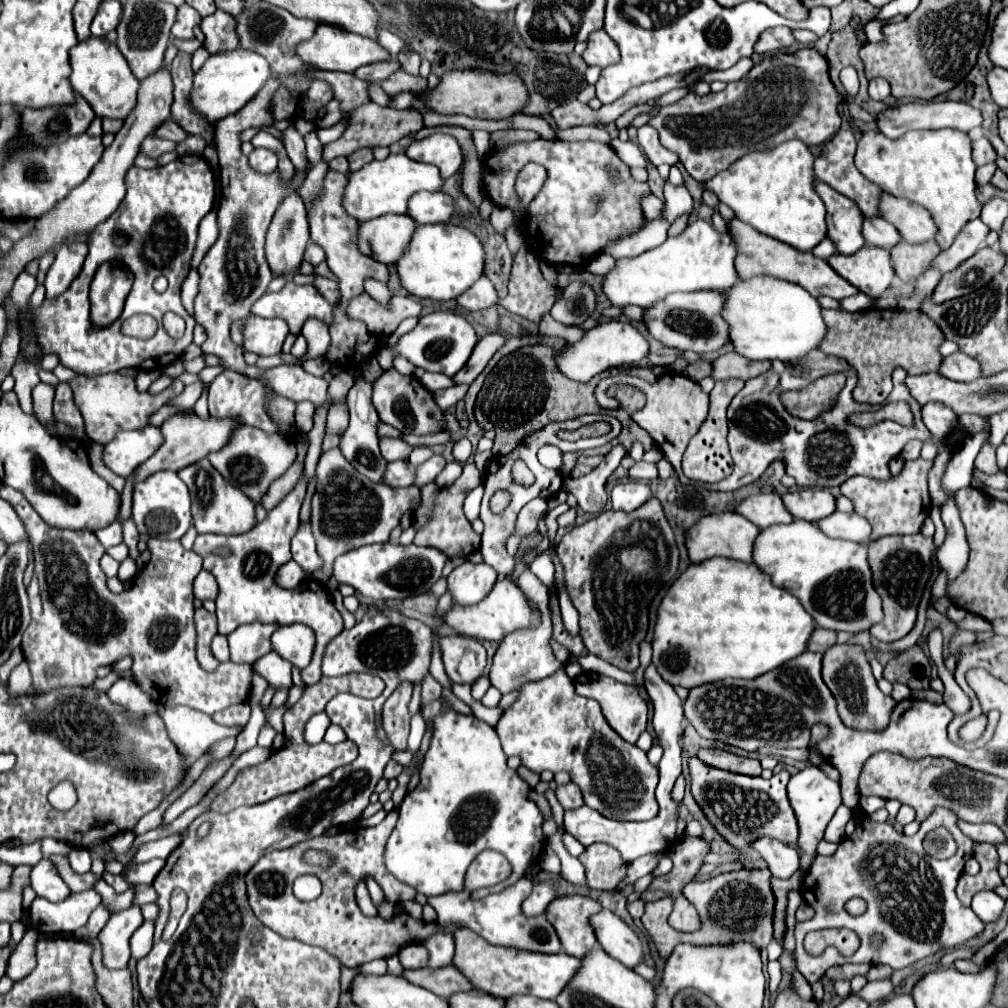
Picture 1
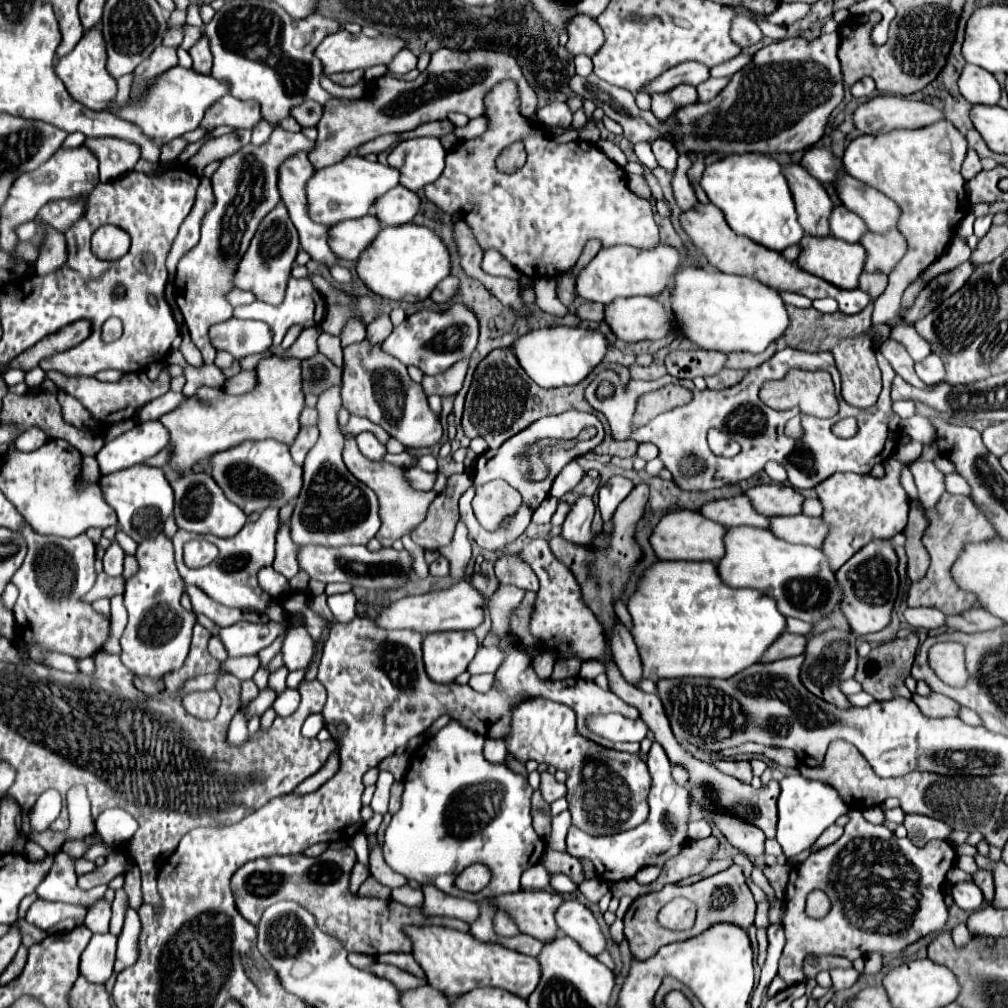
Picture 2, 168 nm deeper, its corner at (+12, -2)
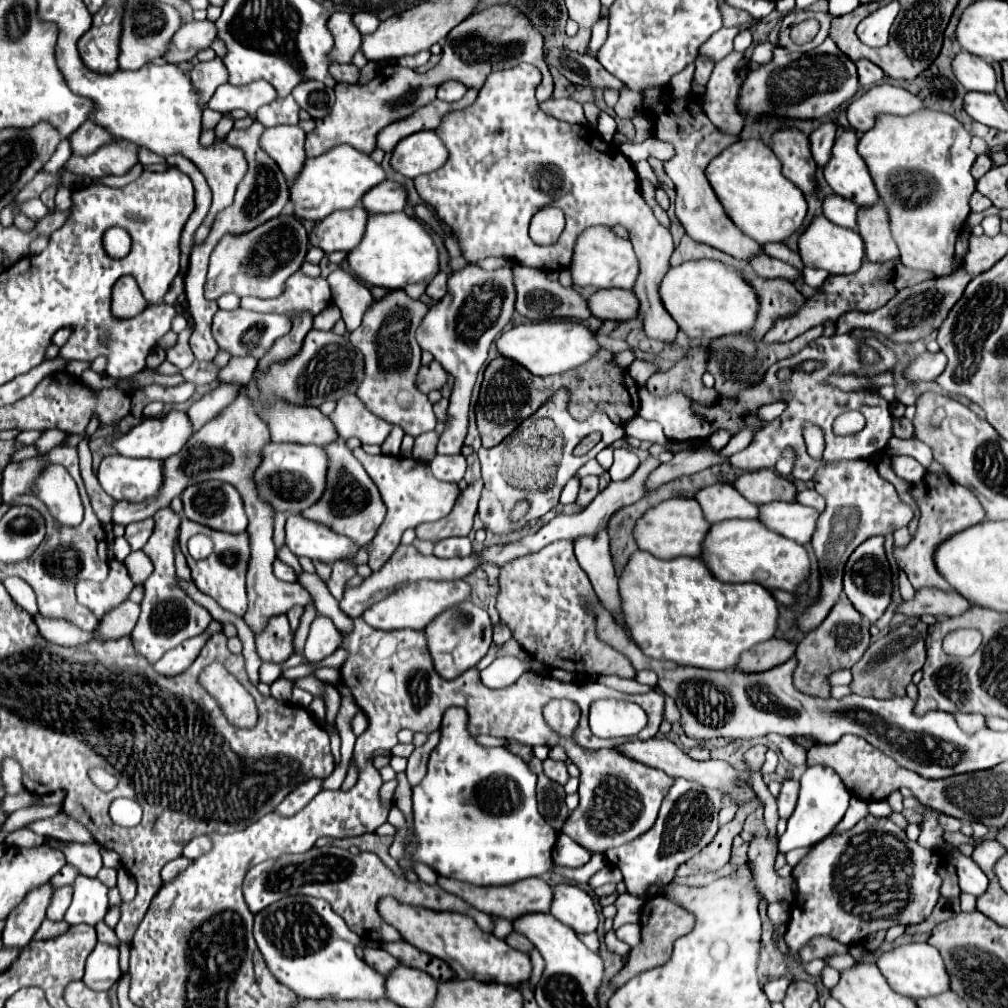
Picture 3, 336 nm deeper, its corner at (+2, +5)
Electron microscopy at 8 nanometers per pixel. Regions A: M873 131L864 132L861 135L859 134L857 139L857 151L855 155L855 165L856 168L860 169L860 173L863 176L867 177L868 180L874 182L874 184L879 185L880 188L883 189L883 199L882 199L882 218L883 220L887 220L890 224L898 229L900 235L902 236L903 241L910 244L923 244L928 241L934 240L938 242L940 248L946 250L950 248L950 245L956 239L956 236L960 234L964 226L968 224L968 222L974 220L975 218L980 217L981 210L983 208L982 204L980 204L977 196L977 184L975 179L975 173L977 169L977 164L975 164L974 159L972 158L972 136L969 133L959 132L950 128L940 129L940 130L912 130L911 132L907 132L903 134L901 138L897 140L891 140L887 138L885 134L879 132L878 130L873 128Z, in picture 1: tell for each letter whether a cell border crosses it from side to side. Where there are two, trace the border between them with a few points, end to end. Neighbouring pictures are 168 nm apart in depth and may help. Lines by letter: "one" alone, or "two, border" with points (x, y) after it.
A: two, border (883, 193), (891, 193), (894, 196), (903, 197), (921, 205), (934, 220), (936, 240)

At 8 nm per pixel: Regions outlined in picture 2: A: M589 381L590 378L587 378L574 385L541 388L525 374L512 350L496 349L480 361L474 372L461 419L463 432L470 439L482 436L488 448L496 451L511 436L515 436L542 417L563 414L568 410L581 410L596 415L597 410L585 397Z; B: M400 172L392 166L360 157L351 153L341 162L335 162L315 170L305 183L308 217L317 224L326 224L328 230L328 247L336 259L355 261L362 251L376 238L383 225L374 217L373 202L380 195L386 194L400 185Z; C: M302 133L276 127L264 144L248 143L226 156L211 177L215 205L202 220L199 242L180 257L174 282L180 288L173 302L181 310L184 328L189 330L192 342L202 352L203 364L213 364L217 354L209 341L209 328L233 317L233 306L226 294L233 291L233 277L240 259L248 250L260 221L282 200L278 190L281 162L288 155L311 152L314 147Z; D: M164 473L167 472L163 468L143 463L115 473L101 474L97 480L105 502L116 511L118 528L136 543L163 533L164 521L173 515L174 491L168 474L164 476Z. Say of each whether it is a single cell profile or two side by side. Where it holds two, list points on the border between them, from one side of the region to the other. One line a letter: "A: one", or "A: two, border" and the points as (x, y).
A: one
B: two, border (371, 214), (338, 221), (329, 226)
C: one
D: one

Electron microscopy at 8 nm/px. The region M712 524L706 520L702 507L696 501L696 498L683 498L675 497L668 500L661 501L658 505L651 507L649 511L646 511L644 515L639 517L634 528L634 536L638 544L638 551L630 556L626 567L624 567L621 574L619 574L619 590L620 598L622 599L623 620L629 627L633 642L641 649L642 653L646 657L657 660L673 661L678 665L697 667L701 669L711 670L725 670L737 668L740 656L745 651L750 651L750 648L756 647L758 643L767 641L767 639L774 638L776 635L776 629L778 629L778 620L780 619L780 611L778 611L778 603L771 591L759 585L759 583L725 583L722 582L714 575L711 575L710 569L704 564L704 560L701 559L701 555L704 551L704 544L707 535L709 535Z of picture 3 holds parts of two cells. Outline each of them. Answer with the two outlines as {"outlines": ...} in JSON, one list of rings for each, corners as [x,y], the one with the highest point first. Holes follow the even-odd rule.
{"outlines":[[[[675,497],[661,501],[639,517],[634,528],[638,550],[652,553],[657,559],[674,557],[699,557],[704,551],[704,544],[712,524],[706,520],[702,507],[696,498]]],[[[638,550],[630,556],[618,576],[623,620],[631,631],[633,642],[651,659],[701,669],[733,669],[737,668],[740,656],[745,651],[776,635],[780,611],[771,591],[754,582],[722,582],[711,575],[710,569],[699,557],[657,559],[652,553]]]]}

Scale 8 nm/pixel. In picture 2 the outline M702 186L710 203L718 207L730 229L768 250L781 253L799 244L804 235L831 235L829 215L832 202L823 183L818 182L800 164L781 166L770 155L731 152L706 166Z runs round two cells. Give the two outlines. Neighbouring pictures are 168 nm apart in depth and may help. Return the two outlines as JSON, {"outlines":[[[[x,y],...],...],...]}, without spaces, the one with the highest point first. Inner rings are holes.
{"outlines":[[[[731,152],[706,166],[702,186],[710,203],[721,210],[734,233],[781,253],[789,246],[799,244],[805,235],[798,223],[788,182],[783,176],[782,166],[770,155]]],[[[784,164],[783,178],[788,182],[792,199],[795,202],[798,223],[805,235],[825,237],[831,235],[829,215],[832,202],[823,183],[818,182],[800,164]]]]}

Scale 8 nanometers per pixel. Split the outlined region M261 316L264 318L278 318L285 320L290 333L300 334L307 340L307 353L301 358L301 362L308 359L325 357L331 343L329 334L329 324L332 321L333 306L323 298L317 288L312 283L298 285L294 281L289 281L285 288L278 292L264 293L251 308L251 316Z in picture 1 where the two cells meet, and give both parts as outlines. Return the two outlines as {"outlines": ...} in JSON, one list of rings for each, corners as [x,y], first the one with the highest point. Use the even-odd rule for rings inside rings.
{"outlines":[[[[289,281],[285,288],[278,292],[264,293],[251,308],[251,316],[261,316],[264,318],[278,318],[285,320],[288,324],[290,333],[300,334],[302,325],[308,317],[316,317],[327,325],[332,321],[333,306],[323,298],[317,288],[312,283],[298,285],[294,281]]],[[[308,317],[302,325],[300,335],[307,340],[307,353],[301,358],[301,362],[308,359],[325,357],[331,343],[329,325],[316,317]]]]}

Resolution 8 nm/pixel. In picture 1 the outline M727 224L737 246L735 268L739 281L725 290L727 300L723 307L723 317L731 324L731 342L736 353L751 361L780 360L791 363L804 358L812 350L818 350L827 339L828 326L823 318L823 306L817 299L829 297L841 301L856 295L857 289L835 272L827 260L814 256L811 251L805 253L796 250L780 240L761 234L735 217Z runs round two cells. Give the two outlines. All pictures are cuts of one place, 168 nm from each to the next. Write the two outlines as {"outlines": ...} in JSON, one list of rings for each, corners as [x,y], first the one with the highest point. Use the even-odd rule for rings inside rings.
{"outlines":[[[[735,217],[727,224],[730,235],[737,246],[735,268],[739,279],[750,280],[754,277],[774,277],[801,286],[817,299],[829,297],[841,301],[858,293],[850,282],[844,280],[838,272],[833,270],[827,260],[814,256],[811,251],[805,253],[796,250],[796,248],[792,248],[788,244],[780,242],[780,240],[761,234],[758,230],[750,227],[749,224]]],[[[754,277],[750,280],[739,279],[725,293],[727,300],[723,307],[723,317],[731,324],[732,345],[737,354],[751,361],[780,360],[791,363],[804,358],[812,350],[818,350],[827,339],[828,326],[823,318],[823,306],[801,286],[774,277]]]]}

